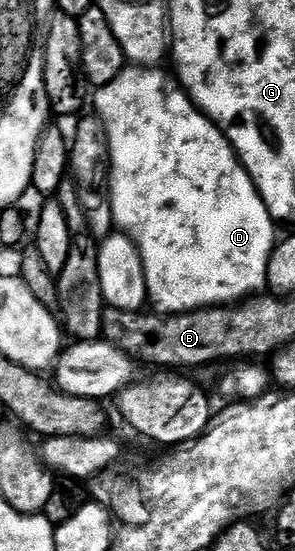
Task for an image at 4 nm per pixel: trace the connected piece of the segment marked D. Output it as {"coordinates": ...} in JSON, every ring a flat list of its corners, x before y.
{"coordinates":[[139,64,125,68,113,82,99,87,95,94,94,114,104,125,104,131,108,137,112,218,121,226,119,229,133,242,141,256,145,270,145,284,148,289,147,301,151,305,156,305,153,307,162,314,187,314,189,310,206,310,209,306,227,307,229,304,236,304,241,300,259,295,267,287,267,266,278,243,278,236,276,236,278,226,272,213,266,208,262,196,256,191,255,182,244,170,244,165,240,163,236,151,232,149,219,126,215,126,208,117,197,110,195,102,181,89,175,77,167,78,160,68,145,68]]}

